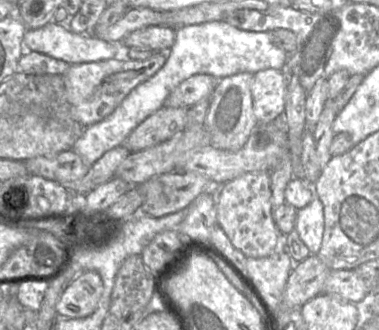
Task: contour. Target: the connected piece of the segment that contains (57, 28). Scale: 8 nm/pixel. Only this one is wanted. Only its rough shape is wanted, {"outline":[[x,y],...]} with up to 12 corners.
{"outline":[[54,21],[26,29],[32,51],[69,64],[113,59],[116,45]]}

